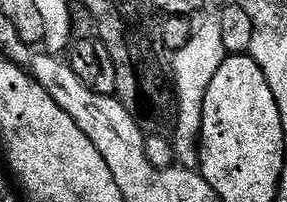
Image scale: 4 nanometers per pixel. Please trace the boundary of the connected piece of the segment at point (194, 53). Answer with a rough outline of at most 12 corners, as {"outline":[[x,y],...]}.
{"outline":[[218,18],[172,56],[175,157],[197,157],[204,94],[225,62]]}

